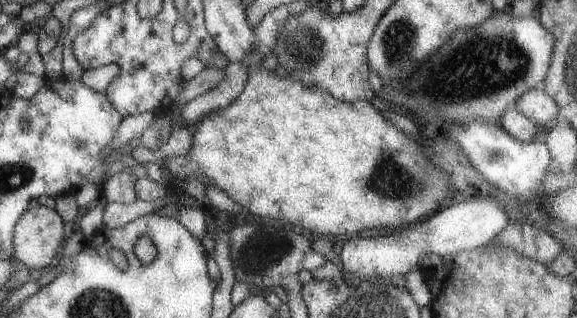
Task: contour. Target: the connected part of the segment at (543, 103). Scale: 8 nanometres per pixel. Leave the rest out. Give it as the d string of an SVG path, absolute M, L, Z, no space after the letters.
M539 86L526 90L513 105L520 114L532 120L539 129L546 122L557 118L556 103Z

